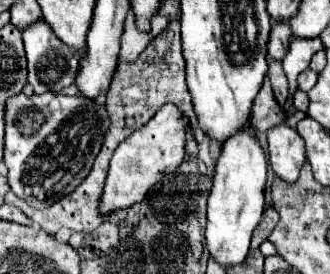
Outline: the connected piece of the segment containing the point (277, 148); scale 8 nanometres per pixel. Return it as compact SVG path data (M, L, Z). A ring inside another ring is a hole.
M286 124L270 128L268 130L268 156L270 156L270 166L276 178L282 178L284 182L296 182L300 168L306 162L302 136Z

